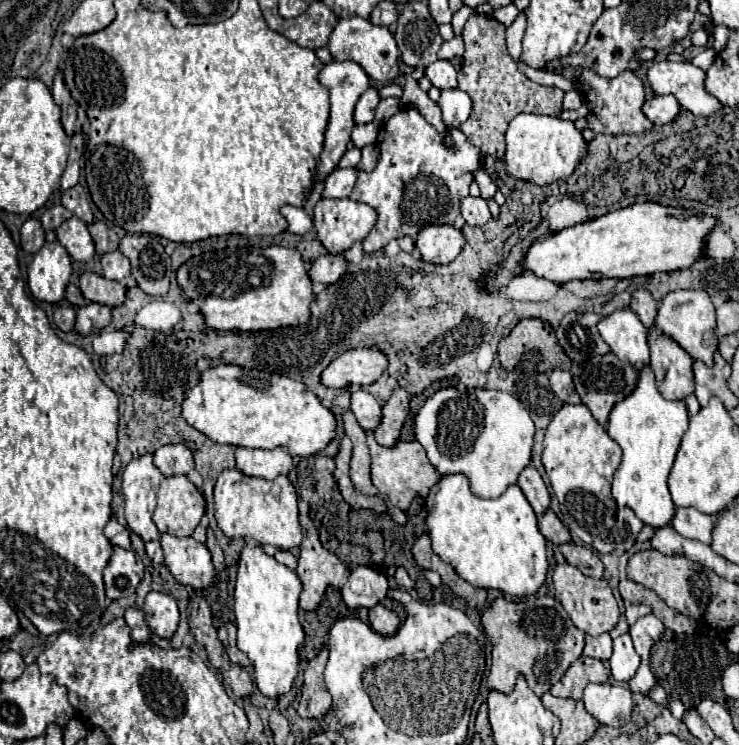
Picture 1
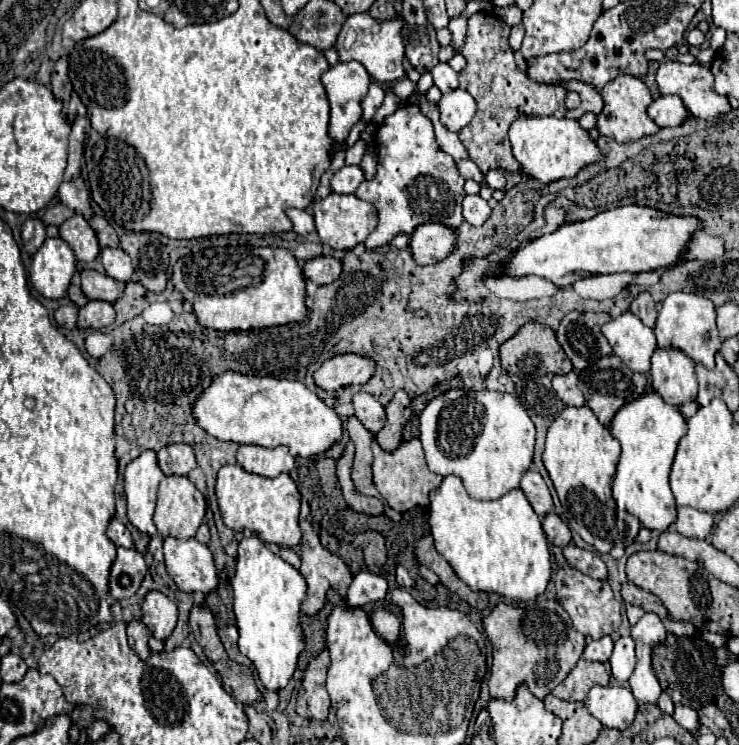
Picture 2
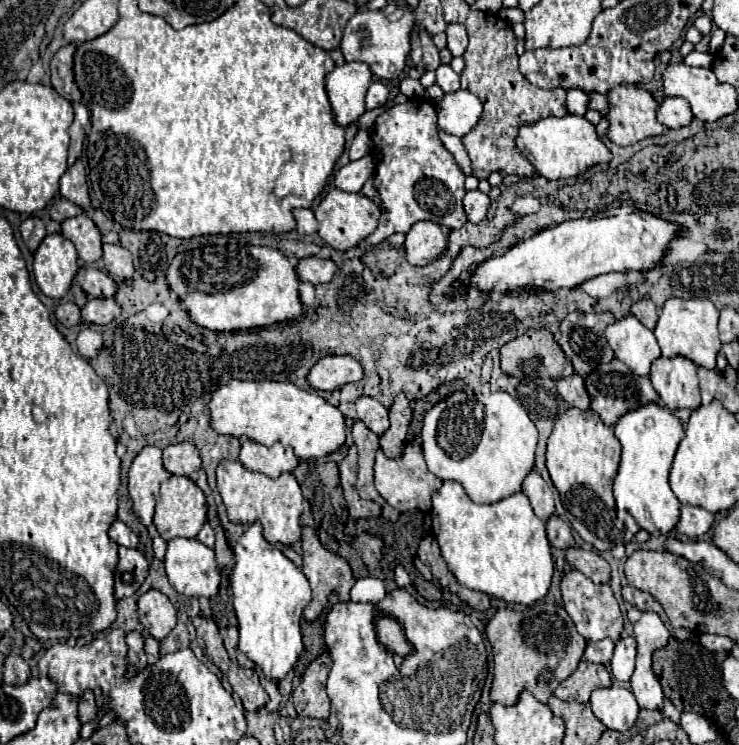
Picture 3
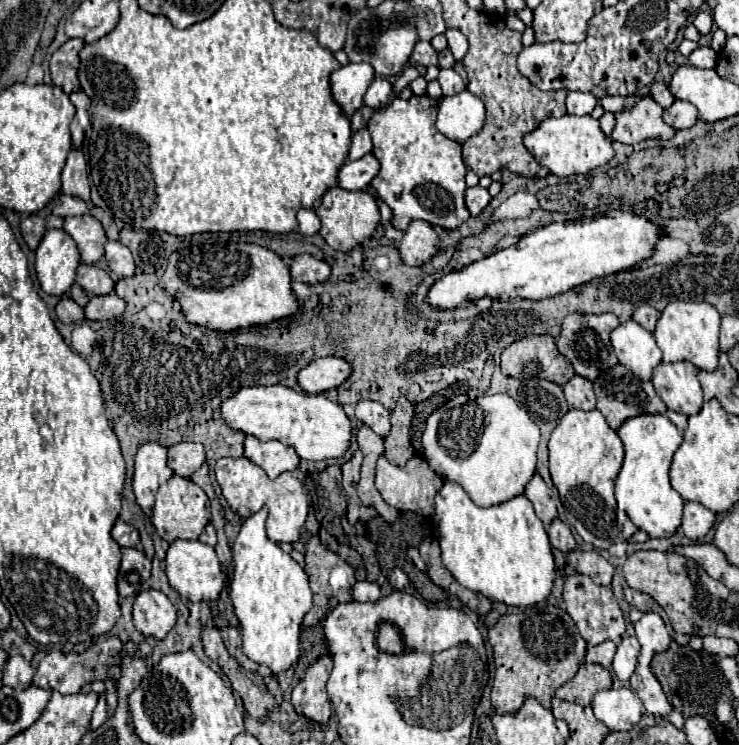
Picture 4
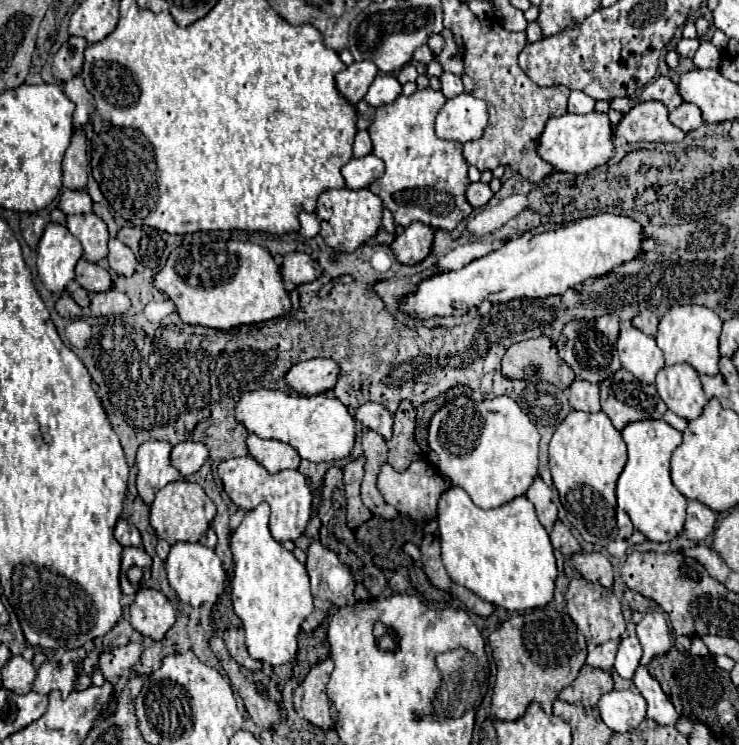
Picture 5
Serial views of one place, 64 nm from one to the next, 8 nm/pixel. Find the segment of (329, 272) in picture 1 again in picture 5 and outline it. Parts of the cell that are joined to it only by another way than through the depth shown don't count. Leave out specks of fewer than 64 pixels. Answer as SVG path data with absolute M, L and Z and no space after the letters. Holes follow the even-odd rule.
M290 252L284 256L280 274L284 280L294 282L294 284L306 284L316 280L322 274L322 268L316 260L312 260L304 252Z

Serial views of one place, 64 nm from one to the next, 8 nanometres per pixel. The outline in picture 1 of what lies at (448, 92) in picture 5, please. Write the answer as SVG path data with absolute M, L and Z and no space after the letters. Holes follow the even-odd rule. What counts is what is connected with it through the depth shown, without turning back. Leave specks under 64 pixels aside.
M436 60L426 68L426 76L432 80L432 84L440 90L456 88L456 70L448 60Z

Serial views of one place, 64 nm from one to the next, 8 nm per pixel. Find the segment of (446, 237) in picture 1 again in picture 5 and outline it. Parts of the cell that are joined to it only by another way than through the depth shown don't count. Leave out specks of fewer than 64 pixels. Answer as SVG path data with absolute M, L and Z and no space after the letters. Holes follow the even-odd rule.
M412 222L406 230L396 234L390 248L400 264L418 264L430 254L432 238L434 238L434 230L430 226Z

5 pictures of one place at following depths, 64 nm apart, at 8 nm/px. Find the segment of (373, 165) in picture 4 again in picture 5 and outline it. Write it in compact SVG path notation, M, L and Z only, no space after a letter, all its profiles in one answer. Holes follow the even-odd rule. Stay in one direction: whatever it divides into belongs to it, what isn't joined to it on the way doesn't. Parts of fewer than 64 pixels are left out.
M368 154L362 158L352 158L352 162L348 162L342 168L342 176L350 190L368 188L382 174L384 174L384 162L380 158L376 158L374 154Z

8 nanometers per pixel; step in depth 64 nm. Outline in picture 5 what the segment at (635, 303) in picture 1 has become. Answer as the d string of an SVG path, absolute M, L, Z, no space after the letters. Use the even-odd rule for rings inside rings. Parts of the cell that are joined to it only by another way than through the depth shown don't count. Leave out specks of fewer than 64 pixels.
M644 310L642 314L638 314L634 320L632 320L632 324L636 326L636 328L640 328L644 334L648 334L648 336L654 336L656 332L658 332L658 318L650 312L650 310Z

